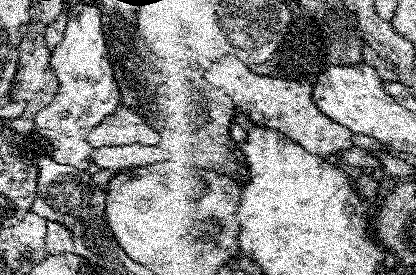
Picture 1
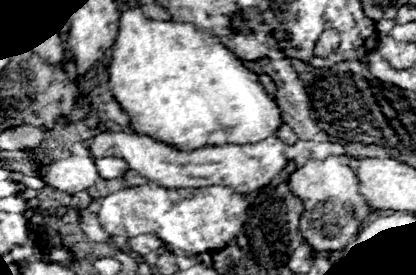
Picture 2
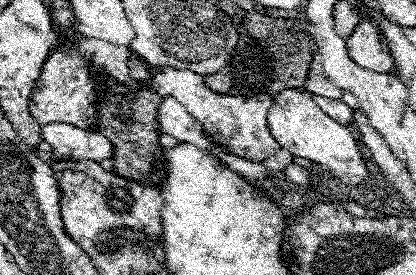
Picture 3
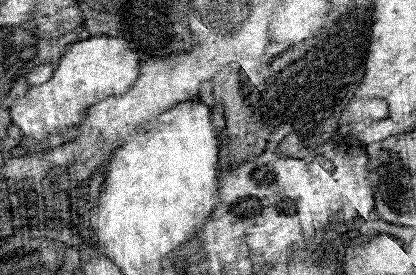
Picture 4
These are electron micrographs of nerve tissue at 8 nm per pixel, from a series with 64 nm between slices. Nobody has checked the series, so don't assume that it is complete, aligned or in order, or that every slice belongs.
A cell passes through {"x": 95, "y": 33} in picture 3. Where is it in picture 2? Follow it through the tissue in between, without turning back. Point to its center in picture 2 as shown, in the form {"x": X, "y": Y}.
{"x": 387, "y": 185}

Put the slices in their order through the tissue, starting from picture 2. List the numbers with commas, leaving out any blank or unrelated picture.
2, 4, 1, 3

